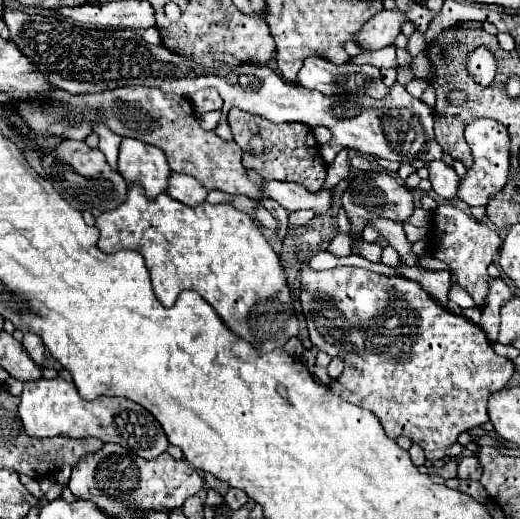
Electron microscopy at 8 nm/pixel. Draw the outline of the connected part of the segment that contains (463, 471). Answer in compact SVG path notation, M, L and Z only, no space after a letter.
M461 457L459 459L459 467L457 467L457 477L459 479L479 479L481 477L481 465L477 461L477 457Z

